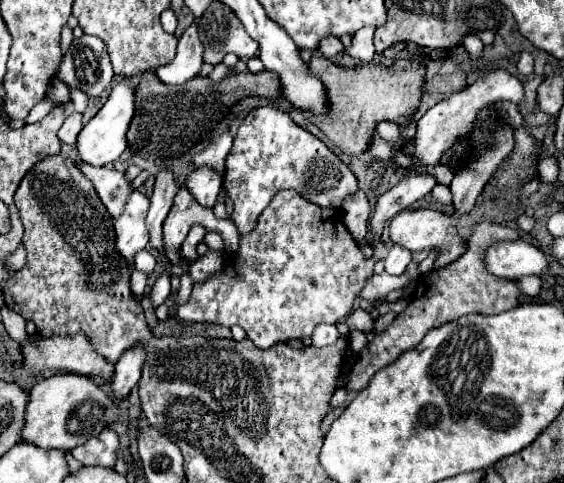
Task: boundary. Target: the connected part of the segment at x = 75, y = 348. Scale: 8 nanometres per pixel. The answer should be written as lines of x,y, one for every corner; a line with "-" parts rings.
83,334
39,338
37,342
23,344
23,354
25,354
25,366
35,370
35,372
43,372
43,370
49,370
49,368
63,368
63,370
69,370
69,372
77,372
77,374
83,374
83,376
93,376
93,378
111,382
113,370
115,370
115,366
111,362
107,362
103,356
99,356
95,352
91,342

